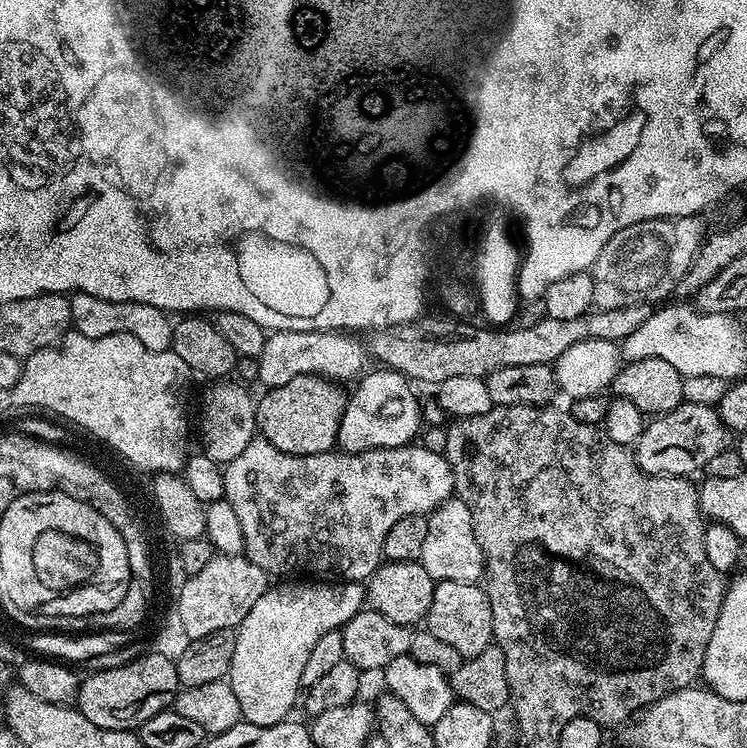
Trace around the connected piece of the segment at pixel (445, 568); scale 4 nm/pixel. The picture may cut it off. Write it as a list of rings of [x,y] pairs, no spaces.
[[[459,498],[447,500],[435,512],[428,516],[426,543],[422,546],[419,564],[426,574],[437,582],[470,582],[480,584],[485,579],[484,555],[482,546],[478,546],[478,538],[474,534],[472,511],[466,502]]]

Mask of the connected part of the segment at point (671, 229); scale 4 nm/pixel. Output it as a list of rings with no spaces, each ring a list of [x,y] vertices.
[[[677,216],[675,220],[634,222],[618,230],[590,269],[594,282],[593,305],[599,310],[614,310],[665,301],[666,296],[679,289],[680,279],[688,272],[696,251],[706,239],[702,221],[700,216]]]

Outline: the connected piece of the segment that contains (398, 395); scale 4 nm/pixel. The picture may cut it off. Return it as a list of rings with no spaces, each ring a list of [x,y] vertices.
[[[379,371],[361,375],[355,385],[357,388],[351,389],[348,405],[338,426],[336,443],[339,451],[365,452],[375,448],[397,448],[417,439],[422,428],[422,404],[420,400],[416,401],[412,393],[413,385],[400,372]]]

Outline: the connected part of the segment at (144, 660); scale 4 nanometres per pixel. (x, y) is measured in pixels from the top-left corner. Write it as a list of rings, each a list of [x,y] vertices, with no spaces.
[[[148,650],[145,656],[140,656],[129,664],[116,664],[93,676],[85,675],[80,681],[75,707],[86,718],[90,718],[94,726],[123,732],[139,730],[146,718],[154,718],[154,714],[171,709],[180,689],[175,660]]]

